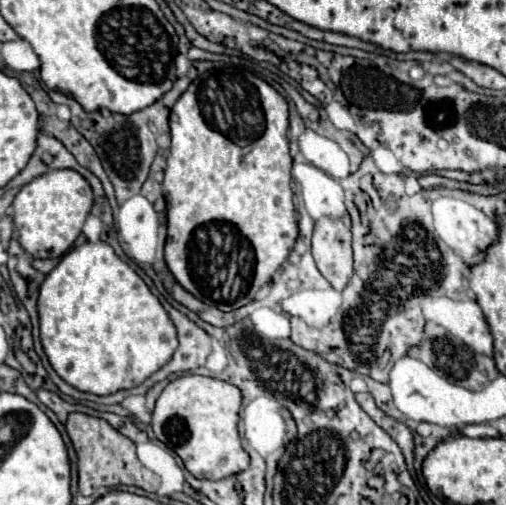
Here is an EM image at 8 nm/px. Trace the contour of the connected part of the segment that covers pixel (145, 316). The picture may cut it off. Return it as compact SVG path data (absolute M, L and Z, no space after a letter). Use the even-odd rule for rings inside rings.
M107 242L71 248L39 292L41 342L53 370L81 392L115 394L143 384L177 350L177 330L141 276Z

